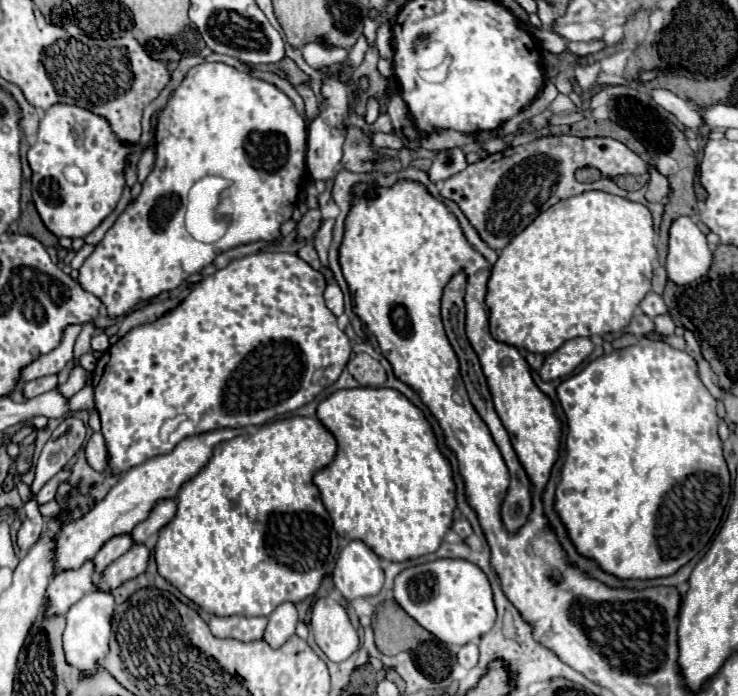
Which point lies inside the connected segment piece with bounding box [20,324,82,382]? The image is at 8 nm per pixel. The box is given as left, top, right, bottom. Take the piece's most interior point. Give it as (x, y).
(51, 363)

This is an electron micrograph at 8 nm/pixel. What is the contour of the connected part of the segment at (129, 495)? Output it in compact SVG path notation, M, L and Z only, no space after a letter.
M222 428L222 430L214 430L214 432L184 438L170 454L150 458L144 464L134 466L132 470L122 474L118 484L106 494L104 500L100 500L86 516L82 516L80 520L68 522L62 528L60 538L56 542L56 572L68 570L68 568L80 568L86 560L94 558L94 554L102 548L102 544L106 540L110 540L116 534L132 532L132 528L138 522L148 518L152 506L158 500L178 496L180 486L204 468L204 464L210 460L212 450L218 442L230 440L230 438L234 438L242 432L244 430L240 430L240 428Z

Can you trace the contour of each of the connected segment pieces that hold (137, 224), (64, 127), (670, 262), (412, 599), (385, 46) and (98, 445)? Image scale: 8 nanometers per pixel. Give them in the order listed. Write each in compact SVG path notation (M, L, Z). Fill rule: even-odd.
M222 62L198 64L188 70L182 84L172 92L166 108L158 116L156 124L156 164L142 184L142 192L134 204L118 216L116 224L106 232L104 240L86 258L80 268L80 284L102 300L108 316L124 316L140 300L150 300L164 290L178 288L190 274L200 272L212 264L218 252L236 248L250 242L270 242L280 238L280 224L290 220L294 202L300 190L300 182L306 170L306 122L296 112L292 100L274 84L254 78ZM208 174L224 176L234 182L226 192L222 212L232 216L228 232L216 244L204 244L194 240L184 228L186 196L192 180L200 180Z
M54 104L48 108L40 120L38 142L28 150L28 164L32 168L32 201L46 228L58 238L90 234L108 214L114 212L126 186L126 158L134 148L136 146L132 144L116 140L108 120L86 108L74 104ZM68 164L76 164L84 172L84 186L64 180L62 168Z
M678 216L670 226L670 248L666 260L668 278L678 284L690 284L710 268L712 252L706 236L690 216Z
M434 560L402 570L394 582L394 600L444 644L468 644L486 634L496 620L492 588L486 574L468 560Z
M382 22L378 26L378 36L376 36L376 48L378 48L378 54L380 58L386 58L386 60L392 60L392 32L390 32L390 24L388 22Z
M94 432L88 442L86 442L86 460L94 470L104 472L106 464L108 464L108 450L106 450L106 442L104 436L100 432Z

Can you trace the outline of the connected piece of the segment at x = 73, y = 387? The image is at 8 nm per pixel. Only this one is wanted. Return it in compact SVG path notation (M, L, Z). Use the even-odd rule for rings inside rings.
M78 366L78 368L74 368L74 372L70 374L68 382L66 382L66 384L58 384L58 386L56 386L56 390L58 390L64 398L68 398L68 396L74 396L80 388L84 388L86 380L88 380L86 370L84 370L82 366Z

